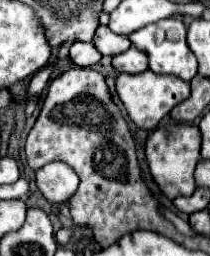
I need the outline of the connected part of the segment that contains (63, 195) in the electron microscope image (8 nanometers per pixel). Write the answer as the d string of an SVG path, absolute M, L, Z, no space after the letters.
M51 161L35 171L37 187L51 203L65 203L77 189L77 173L63 161Z

